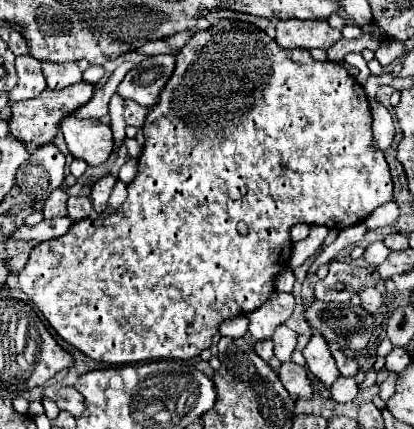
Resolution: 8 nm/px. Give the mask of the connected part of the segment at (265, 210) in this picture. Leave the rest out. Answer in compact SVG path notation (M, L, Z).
M217 20L207 30L199 30L177 52L175 58L177 66L173 70L173 78L169 78L165 90L161 90L157 106L153 106L147 114L143 126L145 146L139 156L139 172L127 186L127 200L121 204L121 208L107 210L95 220L85 218L73 222L69 232L61 238L39 242L31 250L25 268L19 272L19 288L35 302L55 332L89 358L105 364L135 364L159 358L191 360L199 356L201 350L211 346L211 338L217 334L221 322L257 310L257 306L263 306L275 292L277 274L289 266L293 244L289 232L293 224L307 222L343 230L363 222L375 208L393 198L393 182L385 156L371 148L373 136L369 100L361 84L353 80L339 64L329 60L317 62L307 49L285 50L257 26L233 20Z

